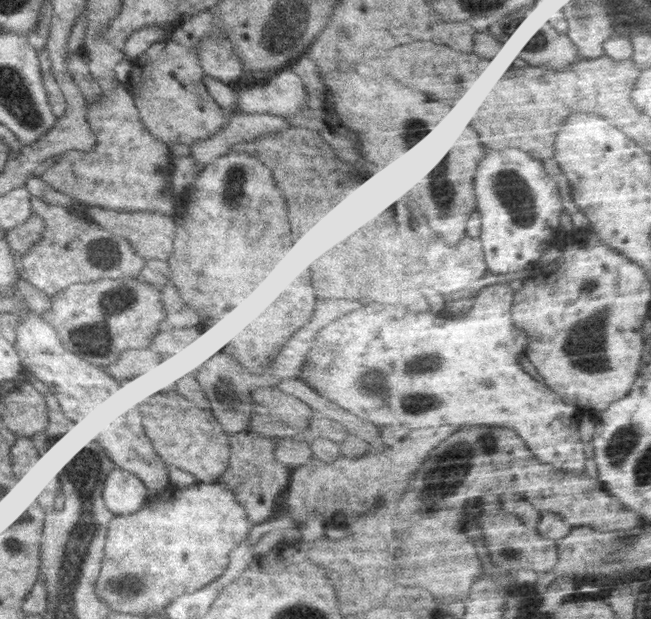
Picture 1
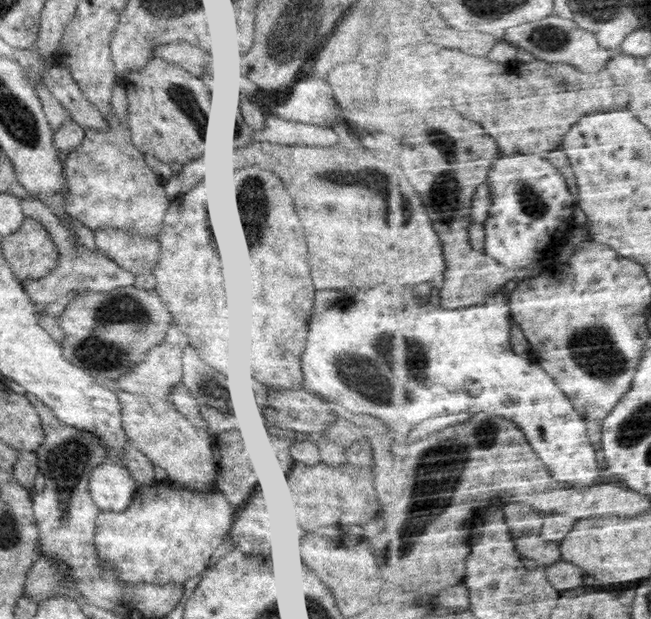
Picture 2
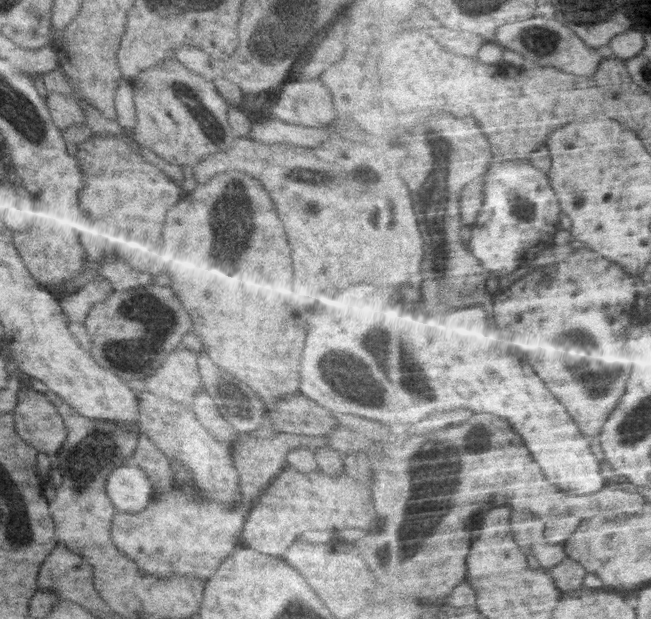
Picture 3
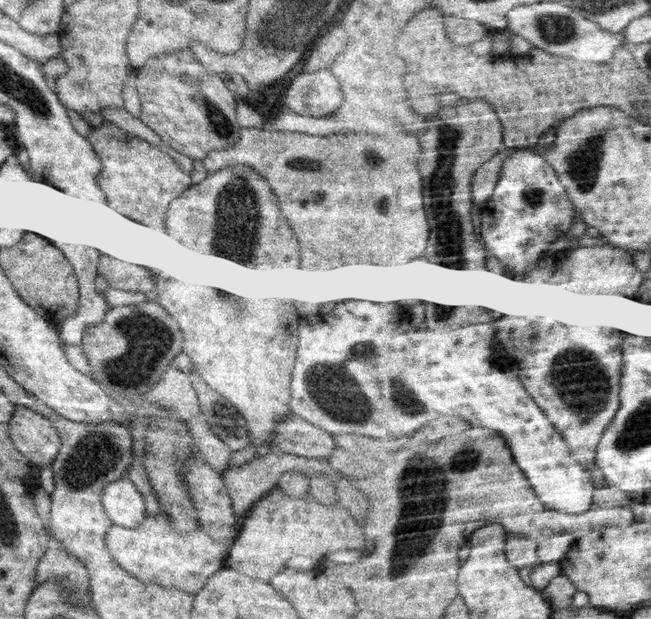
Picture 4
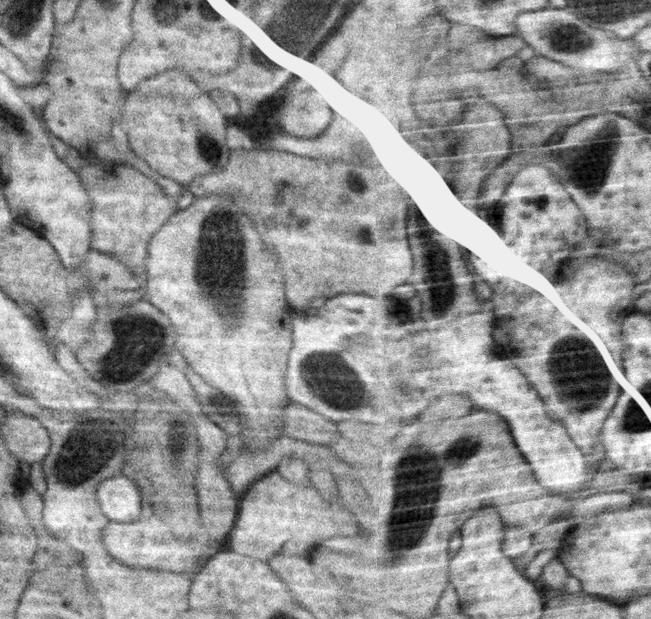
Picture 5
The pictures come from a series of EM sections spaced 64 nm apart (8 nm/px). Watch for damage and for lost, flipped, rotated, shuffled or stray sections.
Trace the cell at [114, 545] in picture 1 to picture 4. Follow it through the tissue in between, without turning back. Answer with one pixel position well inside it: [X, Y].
[157, 554]

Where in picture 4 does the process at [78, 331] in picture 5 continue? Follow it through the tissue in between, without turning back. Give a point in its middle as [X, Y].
[65, 163]

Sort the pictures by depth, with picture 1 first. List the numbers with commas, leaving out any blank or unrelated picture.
1, 2, 3, 4, 5

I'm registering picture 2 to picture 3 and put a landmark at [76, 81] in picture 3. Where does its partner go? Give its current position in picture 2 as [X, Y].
[69, 84]

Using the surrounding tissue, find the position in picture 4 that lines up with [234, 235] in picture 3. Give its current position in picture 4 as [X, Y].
[241, 224]

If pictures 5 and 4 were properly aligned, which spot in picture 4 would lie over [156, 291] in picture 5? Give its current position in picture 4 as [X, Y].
[166, 294]

